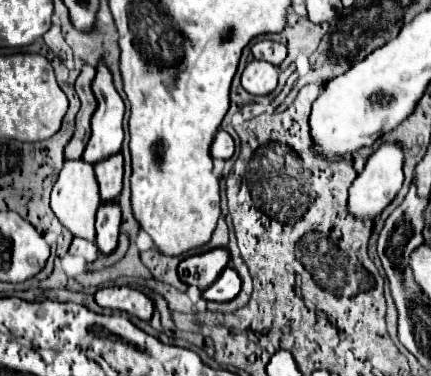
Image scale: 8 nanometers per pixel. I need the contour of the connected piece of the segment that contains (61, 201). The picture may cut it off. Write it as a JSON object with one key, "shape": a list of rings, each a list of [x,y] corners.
{"shape":[[[92,169],[66,171],[66,177],[58,177],[52,189],[50,207],[74,237],[94,241],[94,221],[100,207],[100,195]]]}

